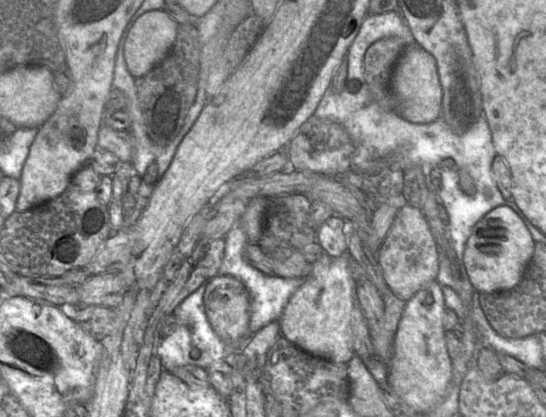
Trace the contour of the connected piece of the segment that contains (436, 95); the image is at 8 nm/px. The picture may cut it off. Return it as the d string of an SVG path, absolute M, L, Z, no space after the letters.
M409 45L396 62L390 80L391 92L397 99L397 112L417 124L431 123L442 114L442 87L434 57L420 45Z

